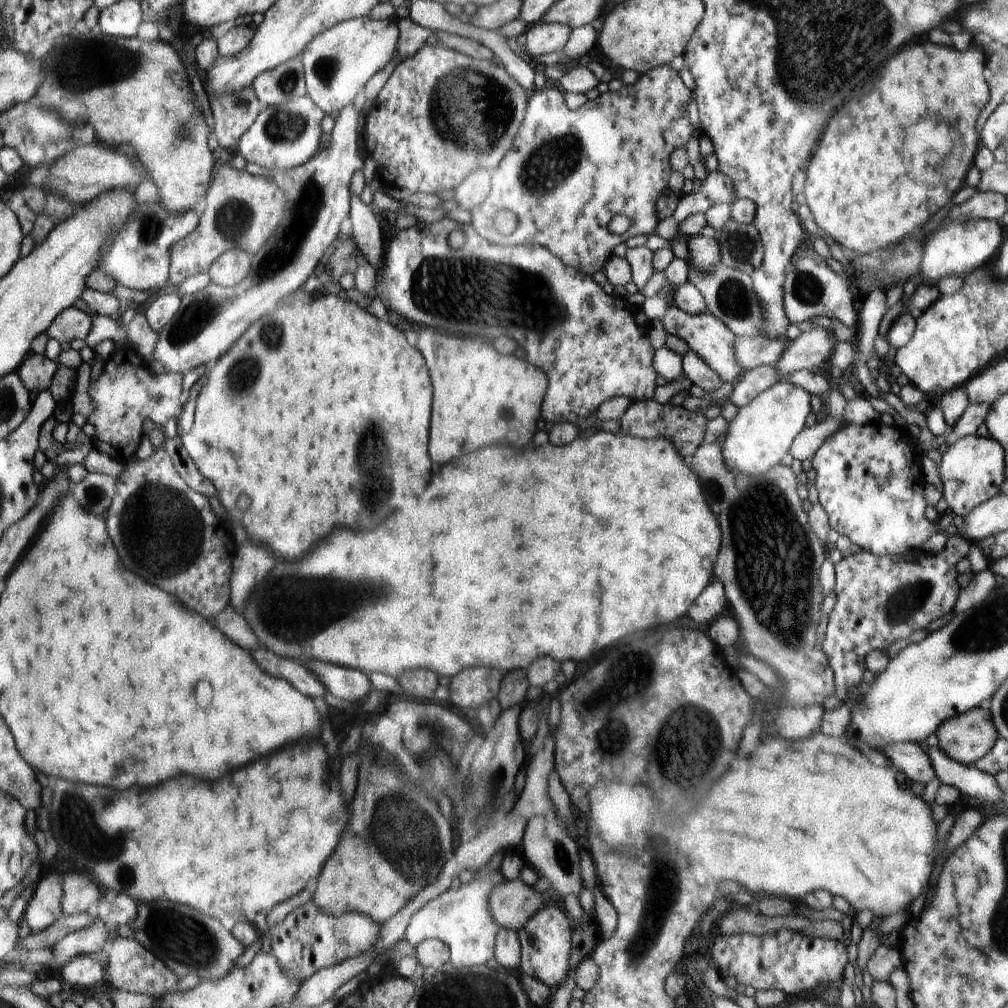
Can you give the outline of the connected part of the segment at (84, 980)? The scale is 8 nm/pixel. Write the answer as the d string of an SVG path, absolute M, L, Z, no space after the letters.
M80 955L66 963L56 973L66 982L67 987L78 989L82 986L98 986L106 982L106 971L88 955Z

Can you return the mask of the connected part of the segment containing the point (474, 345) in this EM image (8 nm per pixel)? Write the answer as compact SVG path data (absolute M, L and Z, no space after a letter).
M432 329L421 330L416 348L424 352L424 360L428 360L428 368L432 368L432 380L436 380L436 408L432 408L432 444L428 444L428 448L432 448L432 462L446 464L460 458L462 454L476 452L486 444L502 444L500 434L504 434L506 442L516 442L518 446L532 440L536 422L540 418L538 412L550 386L543 370L515 355L496 354L491 340L486 344L476 338L454 338Z

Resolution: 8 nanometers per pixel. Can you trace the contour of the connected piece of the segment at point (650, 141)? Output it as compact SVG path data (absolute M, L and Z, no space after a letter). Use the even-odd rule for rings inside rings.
M660 65L658 68L652 69L647 73L642 73L639 76L636 84L622 86L622 90L618 92L606 92L600 94L596 100L587 100L580 108L570 110L564 102L564 95L558 88L543 88L541 90L535 89L532 93L531 100L528 103L528 110L526 118L523 120L522 128L515 136L513 147L507 152L505 158L500 162L499 166L492 170L491 173L491 191L482 204L476 205L472 210L471 225L481 237L484 237L499 245L505 247L520 246L520 244L540 244L544 248L552 248L550 250L563 263L572 268L582 271L588 276L596 274L608 260L608 254L622 244L620 240L628 240L632 236L644 236L644 234L652 234L656 224L658 224L658 217L656 214L656 201L660 198L658 192L662 192L668 186L668 176L670 176L670 164L668 158L676 148L686 148L688 142L692 140L692 126L684 114L686 110L686 102L690 100L694 92L690 92L682 79L679 72L675 71L670 65ZM616 214L623 214L626 218L632 220L630 229L621 235L615 235L608 230L609 221L616 216Z

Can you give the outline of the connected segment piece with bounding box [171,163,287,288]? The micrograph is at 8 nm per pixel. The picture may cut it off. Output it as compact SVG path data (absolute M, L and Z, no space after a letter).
M222 163L206 195L206 208L199 218L198 226L176 243L175 252L172 253L173 288L188 276L208 273L215 260L229 250L240 249L251 256L255 255L275 234L286 206L287 194L272 178L252 175L246 170L234 170L229 163Z

